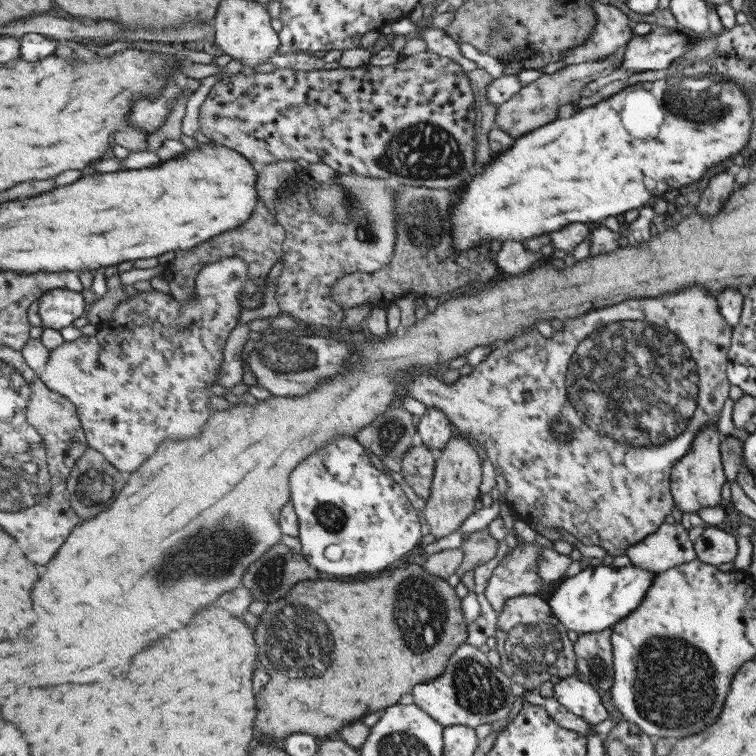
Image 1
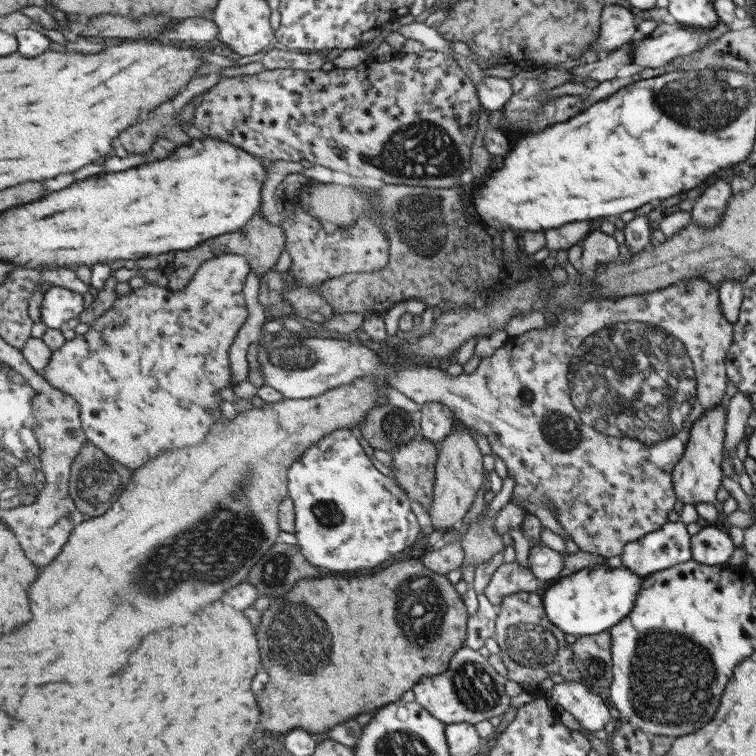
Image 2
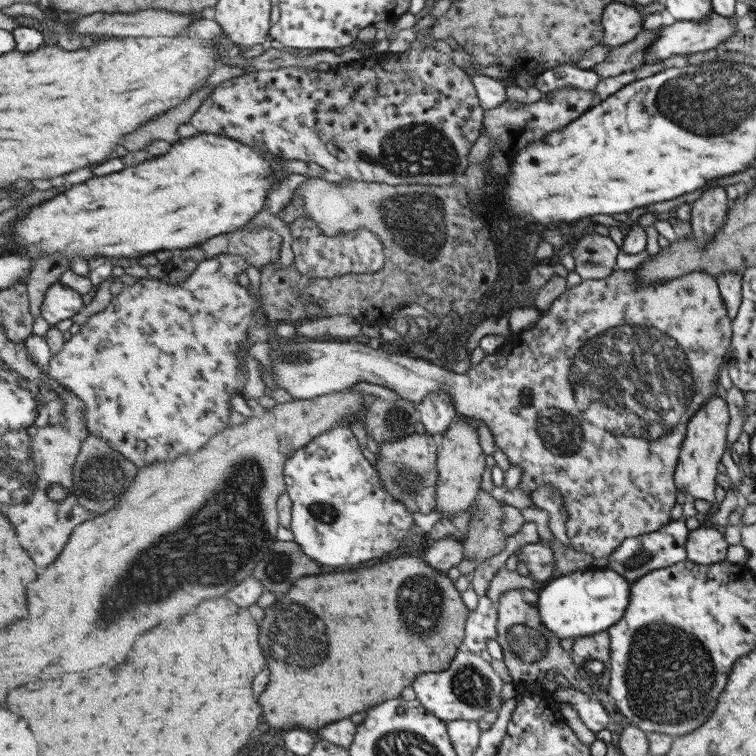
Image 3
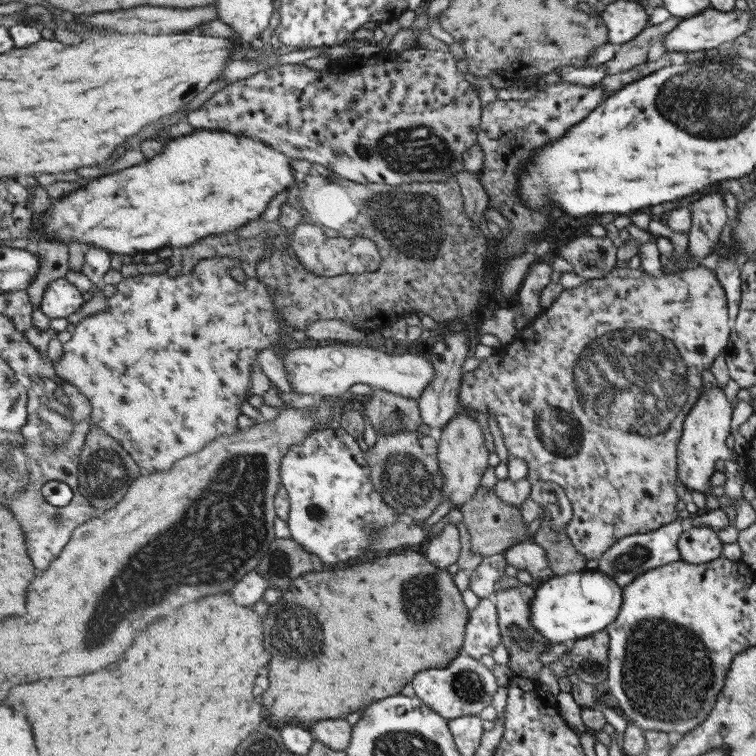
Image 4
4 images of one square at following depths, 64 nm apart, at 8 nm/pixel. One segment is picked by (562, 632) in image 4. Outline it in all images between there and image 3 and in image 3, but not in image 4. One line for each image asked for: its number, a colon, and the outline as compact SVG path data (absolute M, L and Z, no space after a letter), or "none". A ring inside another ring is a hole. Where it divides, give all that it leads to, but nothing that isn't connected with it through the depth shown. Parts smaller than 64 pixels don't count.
3: M587 568L563 578L555 576L537 592L539 620L545 624L549 634L555 634L559 640L591 638L599 632L607 632L623 618L629 606L629 592L633 582L635 580L627 580L623 574L607 568Z

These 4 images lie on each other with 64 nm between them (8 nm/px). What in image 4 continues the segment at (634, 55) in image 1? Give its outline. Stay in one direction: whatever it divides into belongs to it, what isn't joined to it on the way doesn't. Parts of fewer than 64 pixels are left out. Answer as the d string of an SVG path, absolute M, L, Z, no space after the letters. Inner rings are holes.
M707 10L703 14L697 14L693 18L687 20L679 20L677 26L665 34L663 42L663 54L691 54L691 52L707 52L707 50L715 50L719 46L725 46L729 42L733 42L739 34L743 34L747 28L747 24L751 24L755 18L751 18L749 12L739 12L733 10L729 14L719 14L715 10Z

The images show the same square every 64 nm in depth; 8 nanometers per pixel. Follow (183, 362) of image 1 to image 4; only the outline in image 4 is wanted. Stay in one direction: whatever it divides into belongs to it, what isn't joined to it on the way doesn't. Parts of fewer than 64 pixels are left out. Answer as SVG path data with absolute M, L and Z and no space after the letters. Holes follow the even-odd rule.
M233 256L211 258L197 264L189 276L173 278L165 274L147 274L125 278L115 296L109 300L109 310L85 318L73 340L63 344L63 356L53 362L57 376L67 384L77 386L93 404L93 428L105 430L119 442L137 464L147 470L171 470L187 456L199 454L223 434L235 434L241 402L247 402L251 388L251 364L257 350L273 348L291 328L277 314L277 306L265 282L237 282L229 270L241 260Z

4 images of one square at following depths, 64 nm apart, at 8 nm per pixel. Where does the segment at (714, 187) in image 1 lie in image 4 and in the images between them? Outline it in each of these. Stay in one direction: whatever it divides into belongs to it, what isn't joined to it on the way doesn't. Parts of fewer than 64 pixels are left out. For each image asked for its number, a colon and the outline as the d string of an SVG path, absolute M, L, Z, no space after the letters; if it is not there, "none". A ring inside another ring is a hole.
2: M715 180L693 204L691 208L691 218L699 224L707 224L711 226L713 222L719 220L723 206L727 202L727 198L731 196L731 186L723 180Z
3: M709 188L691 206L691 230L697 242L705 242L723 224L727 196L723 188Z
4: M721 192L701 196L697 202L689 206L691 228L687 238L689 238L689 254L695 258L703 258L711 252L711 248L719 238L719 232L727 222L725 204L719 194Z

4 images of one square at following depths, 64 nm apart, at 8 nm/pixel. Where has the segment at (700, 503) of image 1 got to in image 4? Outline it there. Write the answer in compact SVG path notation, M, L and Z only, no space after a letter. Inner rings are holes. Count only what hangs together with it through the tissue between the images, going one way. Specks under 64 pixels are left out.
M705 388L691 412L687 414L683 422L681 440L677 444L677 478L685 486L687 494L701 494L707 500L711 500L709 486L711 476L715 474L715 462L717 460L735 460L735 454L725 446L725 438L731 434L729 422L731 422L731 404L723 390L719 388Z

